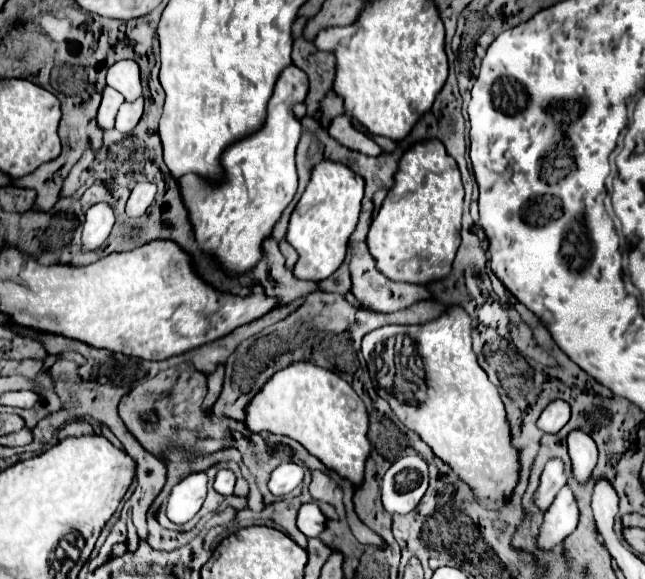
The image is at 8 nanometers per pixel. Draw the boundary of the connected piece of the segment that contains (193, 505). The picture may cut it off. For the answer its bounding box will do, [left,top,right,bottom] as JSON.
[166,472,206,524]

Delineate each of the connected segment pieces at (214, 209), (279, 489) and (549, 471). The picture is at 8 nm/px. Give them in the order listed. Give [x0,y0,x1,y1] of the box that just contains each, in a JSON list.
[[180,66,308,272],[268,462,302,498],[534,458,566,510]]

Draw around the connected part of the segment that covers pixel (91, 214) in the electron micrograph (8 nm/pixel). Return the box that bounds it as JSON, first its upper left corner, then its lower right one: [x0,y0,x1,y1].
[82,202,114,252]

